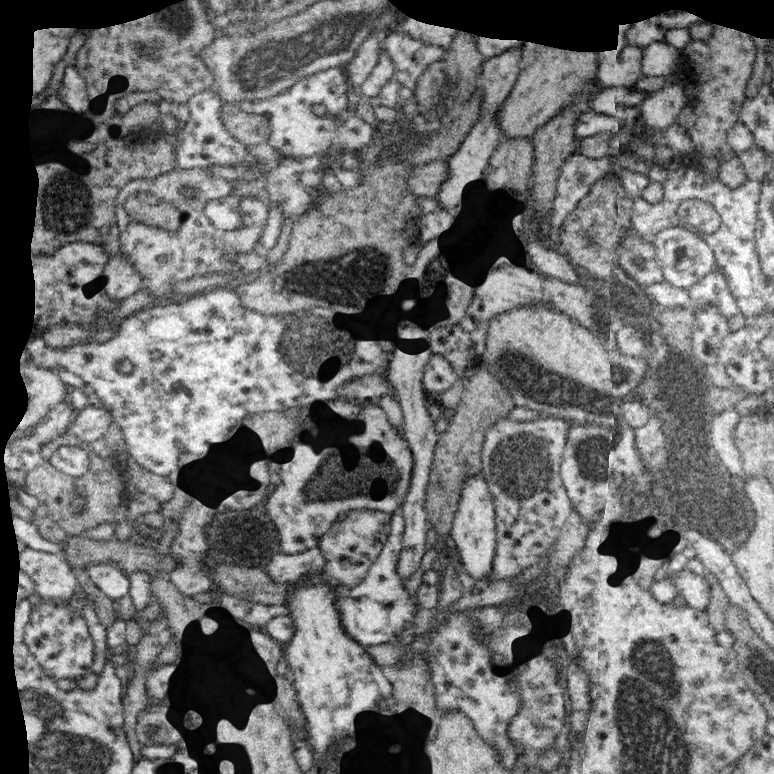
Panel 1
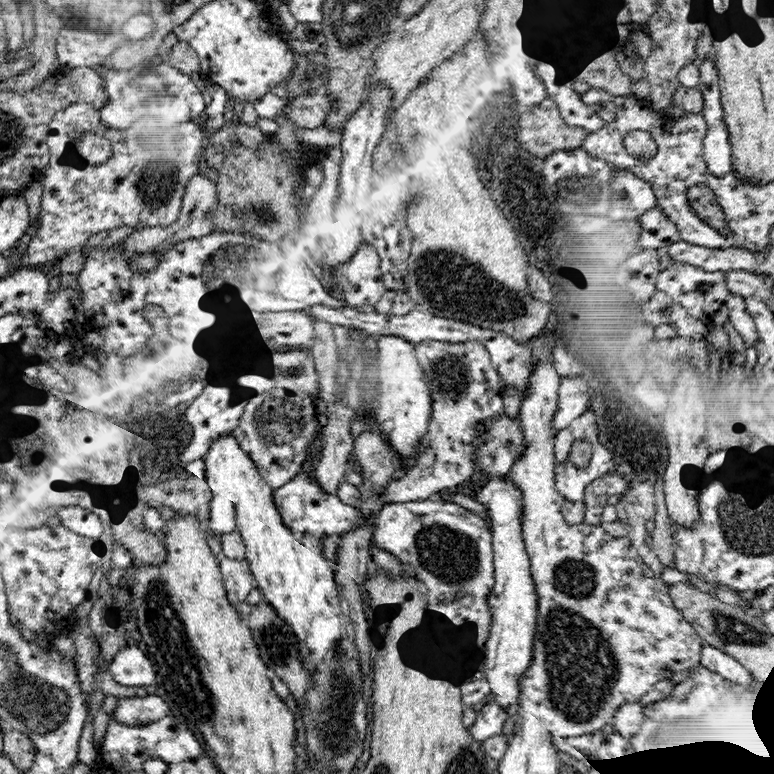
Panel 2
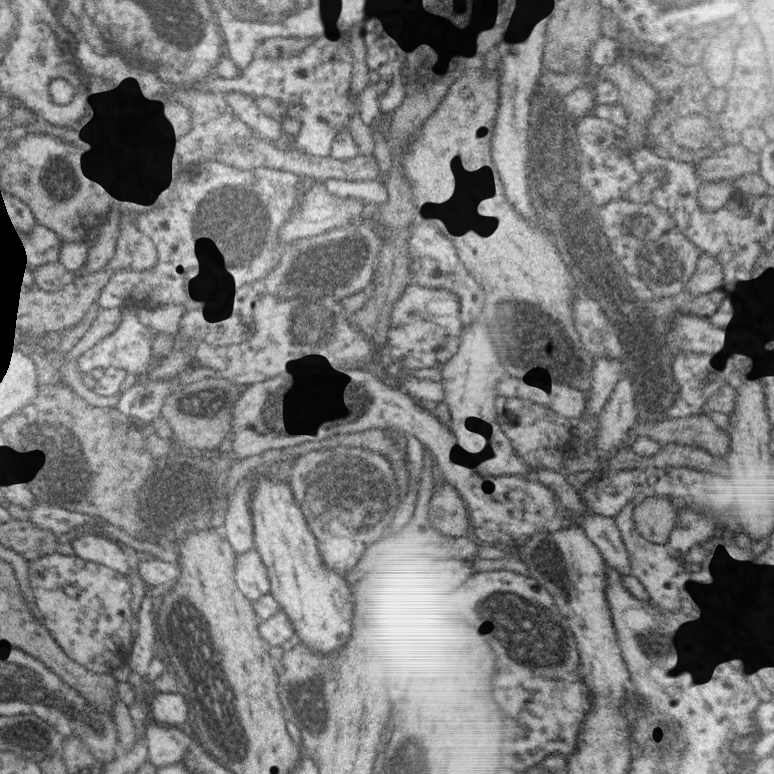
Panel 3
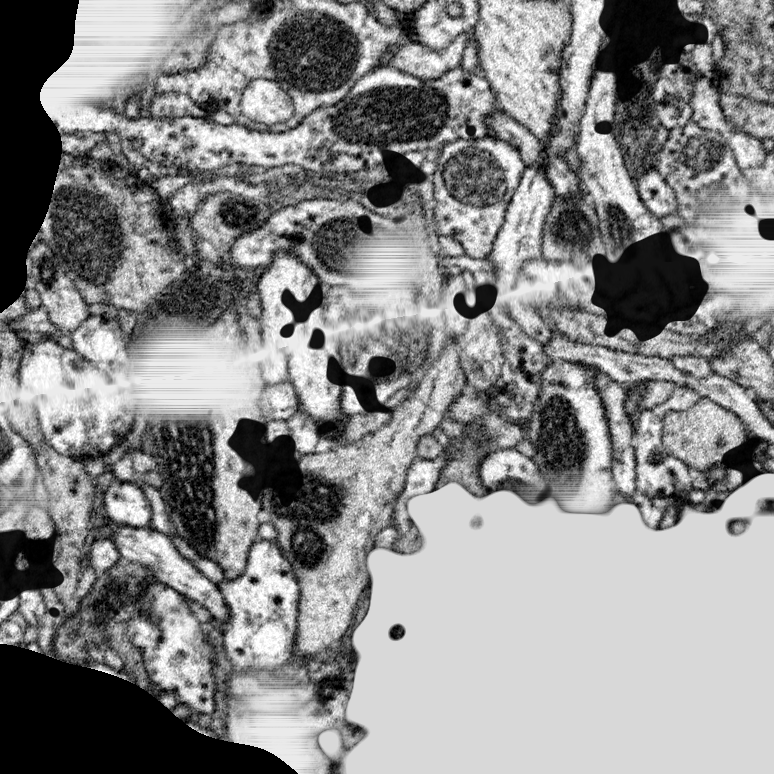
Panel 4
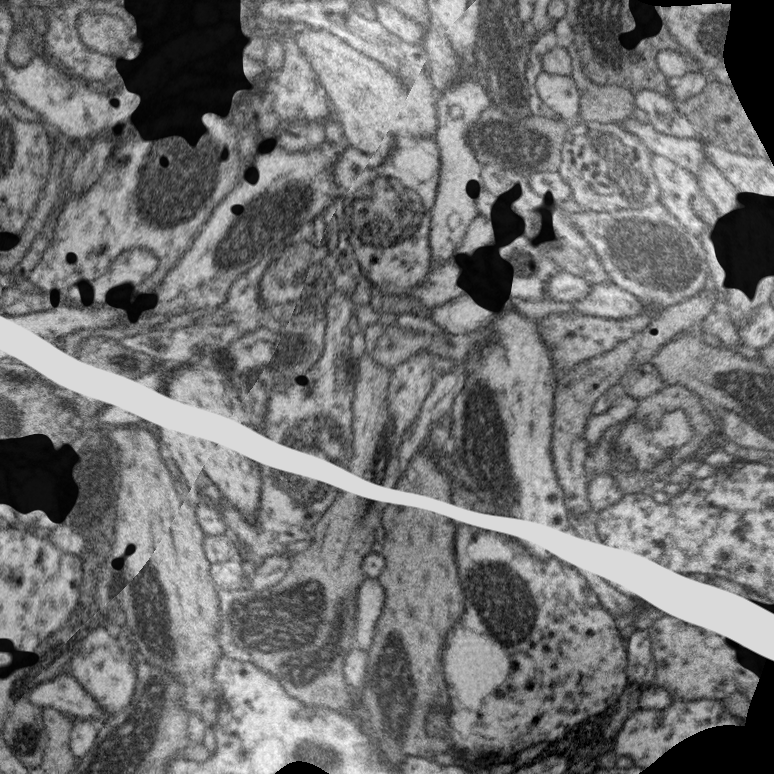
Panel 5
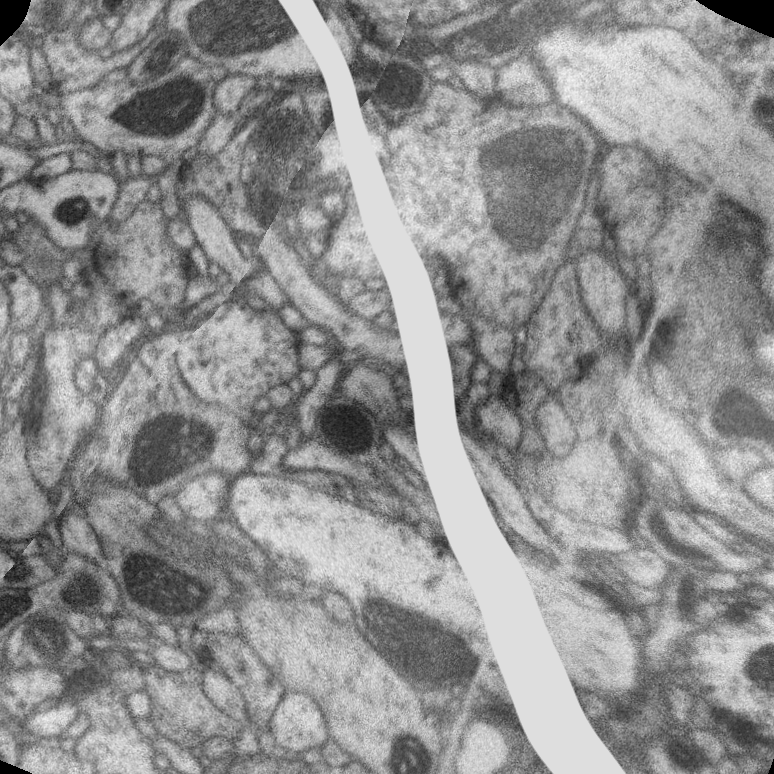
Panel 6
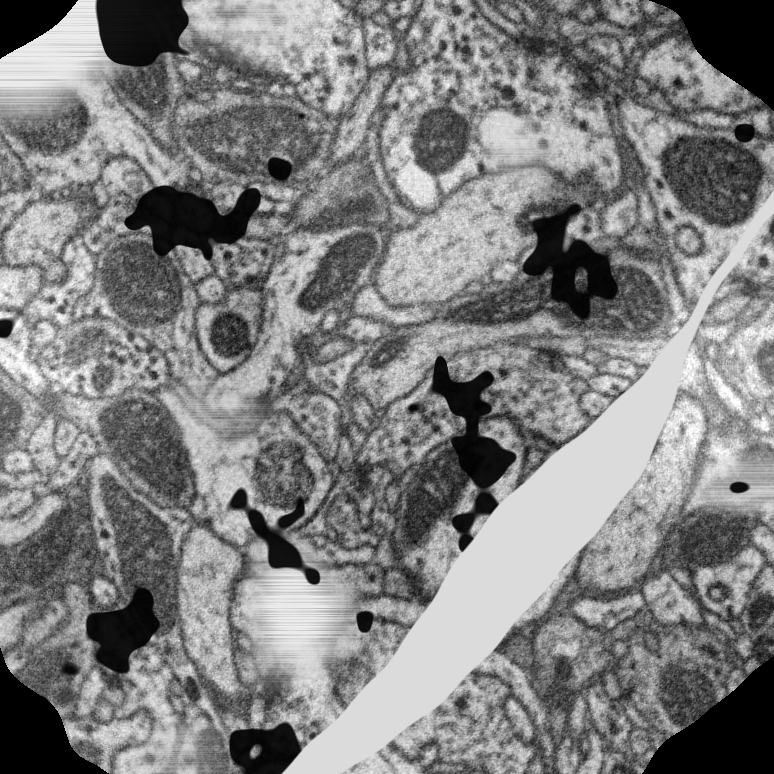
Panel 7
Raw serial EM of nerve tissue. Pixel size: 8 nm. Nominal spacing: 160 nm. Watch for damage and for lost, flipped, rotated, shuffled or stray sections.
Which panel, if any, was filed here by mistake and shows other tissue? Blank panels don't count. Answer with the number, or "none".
6

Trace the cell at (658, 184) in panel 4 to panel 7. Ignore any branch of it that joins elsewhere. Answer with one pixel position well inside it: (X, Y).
(275, 476)

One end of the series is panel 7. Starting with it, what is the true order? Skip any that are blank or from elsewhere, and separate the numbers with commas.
7, 5, 4, 3, 2, 1

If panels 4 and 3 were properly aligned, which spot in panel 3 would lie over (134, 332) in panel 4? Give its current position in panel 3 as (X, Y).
(121, 532)

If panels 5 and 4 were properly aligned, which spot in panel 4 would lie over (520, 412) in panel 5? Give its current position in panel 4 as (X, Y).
(591, 392)

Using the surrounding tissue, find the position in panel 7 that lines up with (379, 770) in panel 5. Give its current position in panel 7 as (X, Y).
(659, 135)

